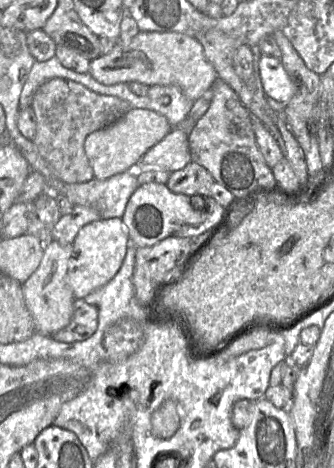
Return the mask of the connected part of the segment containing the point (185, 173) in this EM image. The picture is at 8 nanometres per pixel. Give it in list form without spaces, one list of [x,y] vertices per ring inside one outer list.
[[[191,161],[184,168],[171,172],[166,186],[174,193],[210,196],[214,182],[214,178],[206,168]]]

